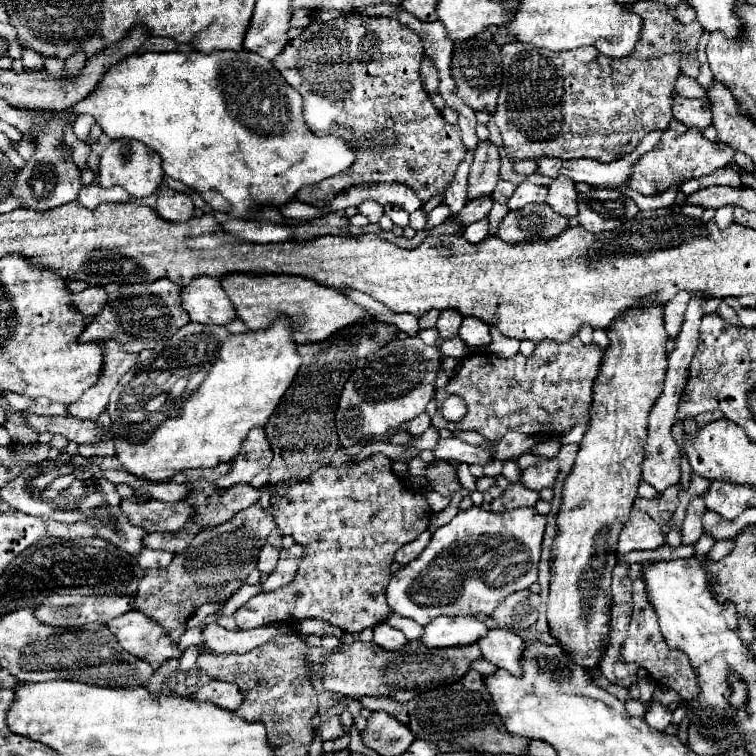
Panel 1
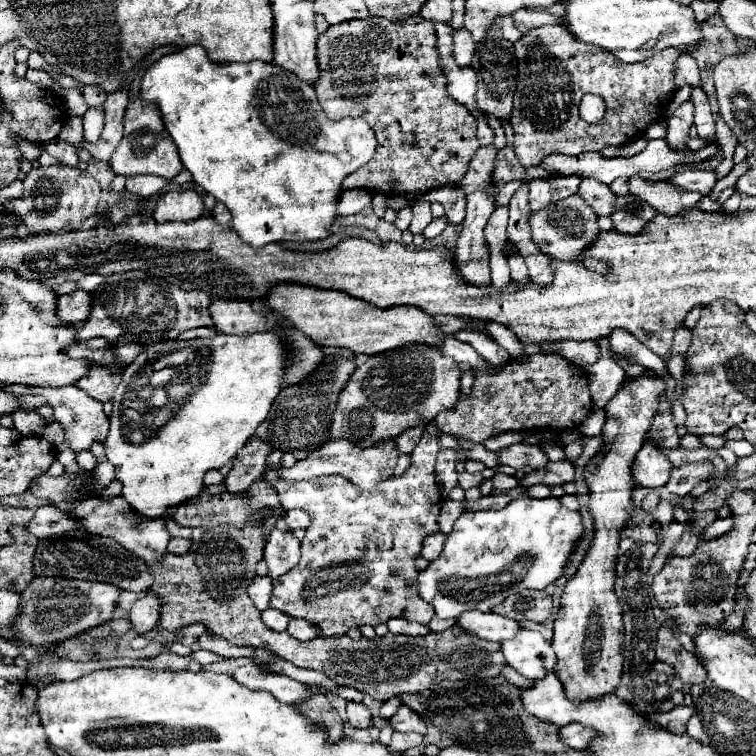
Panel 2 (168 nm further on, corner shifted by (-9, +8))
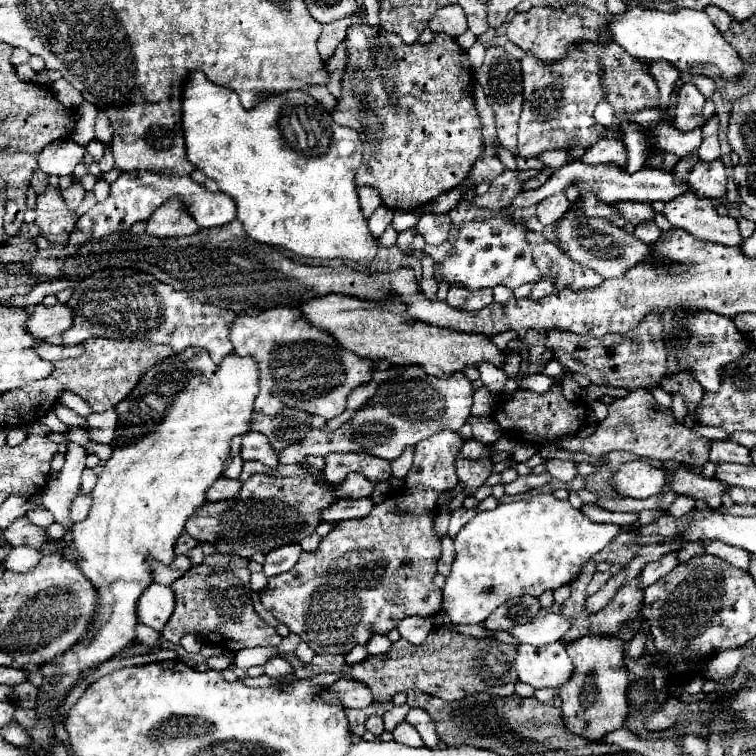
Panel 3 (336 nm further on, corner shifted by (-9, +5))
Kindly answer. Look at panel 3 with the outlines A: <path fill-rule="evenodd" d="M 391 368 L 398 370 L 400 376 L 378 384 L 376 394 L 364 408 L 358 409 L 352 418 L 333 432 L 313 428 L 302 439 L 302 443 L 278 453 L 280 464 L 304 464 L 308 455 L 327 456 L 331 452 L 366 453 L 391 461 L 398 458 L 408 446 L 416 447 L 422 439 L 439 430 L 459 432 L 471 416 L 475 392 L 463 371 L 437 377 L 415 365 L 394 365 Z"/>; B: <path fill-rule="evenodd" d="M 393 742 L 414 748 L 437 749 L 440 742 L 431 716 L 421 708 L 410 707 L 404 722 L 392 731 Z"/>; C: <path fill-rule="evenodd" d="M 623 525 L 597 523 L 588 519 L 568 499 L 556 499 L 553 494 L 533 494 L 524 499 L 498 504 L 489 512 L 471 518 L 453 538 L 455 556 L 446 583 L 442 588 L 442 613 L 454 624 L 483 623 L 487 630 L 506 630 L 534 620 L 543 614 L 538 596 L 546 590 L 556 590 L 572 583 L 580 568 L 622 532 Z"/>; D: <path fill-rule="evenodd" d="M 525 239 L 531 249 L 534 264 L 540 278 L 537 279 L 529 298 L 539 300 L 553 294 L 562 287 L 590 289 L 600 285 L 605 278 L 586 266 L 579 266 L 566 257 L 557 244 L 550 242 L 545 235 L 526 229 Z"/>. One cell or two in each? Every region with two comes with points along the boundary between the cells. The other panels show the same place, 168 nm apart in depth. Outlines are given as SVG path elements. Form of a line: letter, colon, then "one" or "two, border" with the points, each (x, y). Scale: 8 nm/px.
A: one
B: two, border (405, 720), (419, 734), (425, 746)
C: two, border (537, 597), (525, 595), (510, 598), (504, 601), (483, 622)
D: one

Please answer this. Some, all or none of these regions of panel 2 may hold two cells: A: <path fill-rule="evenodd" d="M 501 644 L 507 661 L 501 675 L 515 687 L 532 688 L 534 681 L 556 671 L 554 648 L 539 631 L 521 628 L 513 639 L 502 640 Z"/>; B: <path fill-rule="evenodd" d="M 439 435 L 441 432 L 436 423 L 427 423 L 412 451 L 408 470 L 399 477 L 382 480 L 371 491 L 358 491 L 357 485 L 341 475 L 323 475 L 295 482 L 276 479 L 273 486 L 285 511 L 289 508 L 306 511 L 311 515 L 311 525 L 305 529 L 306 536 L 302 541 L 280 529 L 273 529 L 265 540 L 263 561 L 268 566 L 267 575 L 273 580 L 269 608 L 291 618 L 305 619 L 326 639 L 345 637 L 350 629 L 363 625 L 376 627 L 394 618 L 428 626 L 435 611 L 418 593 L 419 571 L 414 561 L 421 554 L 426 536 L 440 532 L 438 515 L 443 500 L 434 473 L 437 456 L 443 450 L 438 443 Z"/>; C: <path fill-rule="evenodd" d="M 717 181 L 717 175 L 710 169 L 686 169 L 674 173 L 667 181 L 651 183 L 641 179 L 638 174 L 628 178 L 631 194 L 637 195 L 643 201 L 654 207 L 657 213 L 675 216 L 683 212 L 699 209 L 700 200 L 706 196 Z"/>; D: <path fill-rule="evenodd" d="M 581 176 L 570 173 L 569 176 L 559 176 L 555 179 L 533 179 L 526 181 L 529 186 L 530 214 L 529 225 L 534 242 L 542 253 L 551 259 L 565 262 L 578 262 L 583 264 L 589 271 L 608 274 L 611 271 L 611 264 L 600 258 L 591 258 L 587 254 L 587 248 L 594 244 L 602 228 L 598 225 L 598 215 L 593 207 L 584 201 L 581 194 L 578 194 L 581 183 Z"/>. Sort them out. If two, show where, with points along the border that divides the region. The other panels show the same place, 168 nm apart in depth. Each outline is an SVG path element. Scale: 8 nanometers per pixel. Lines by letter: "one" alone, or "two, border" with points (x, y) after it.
A: two, border (507, 664), (520, 673), (533, 681)
B: two, border (301, 541), (300, 556), (295, 565), (273, 580)
C: two, border (666, 181), (685, 190), (697, 191), (705, 195)
D: two, border (576, 193), (554, 203), (532, 212)

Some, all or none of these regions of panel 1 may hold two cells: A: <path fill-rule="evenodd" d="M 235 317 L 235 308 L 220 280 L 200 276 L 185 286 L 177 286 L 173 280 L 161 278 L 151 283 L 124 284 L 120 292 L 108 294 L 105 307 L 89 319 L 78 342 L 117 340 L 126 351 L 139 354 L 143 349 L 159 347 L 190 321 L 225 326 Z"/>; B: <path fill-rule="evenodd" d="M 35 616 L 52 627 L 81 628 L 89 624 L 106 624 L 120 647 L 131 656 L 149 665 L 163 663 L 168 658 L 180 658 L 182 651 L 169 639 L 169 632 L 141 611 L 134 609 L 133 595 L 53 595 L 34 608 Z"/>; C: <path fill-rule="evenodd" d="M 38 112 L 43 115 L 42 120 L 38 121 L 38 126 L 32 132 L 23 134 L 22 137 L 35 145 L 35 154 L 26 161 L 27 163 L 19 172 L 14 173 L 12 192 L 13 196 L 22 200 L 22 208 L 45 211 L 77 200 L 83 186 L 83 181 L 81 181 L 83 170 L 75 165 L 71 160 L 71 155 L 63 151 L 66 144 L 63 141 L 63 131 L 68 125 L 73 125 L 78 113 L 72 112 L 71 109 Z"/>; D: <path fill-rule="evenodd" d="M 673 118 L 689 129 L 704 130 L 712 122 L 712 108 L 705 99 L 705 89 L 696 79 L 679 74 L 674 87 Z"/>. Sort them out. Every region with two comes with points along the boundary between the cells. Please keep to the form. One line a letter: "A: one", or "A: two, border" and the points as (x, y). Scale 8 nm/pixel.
A: two, border (180, 286), (179, 303), (190, 320)
B: two, border (133, 609), (115, 616), (105, 623)
C: one
D: two, border (675, 94), (690, 97), (704, 99)

